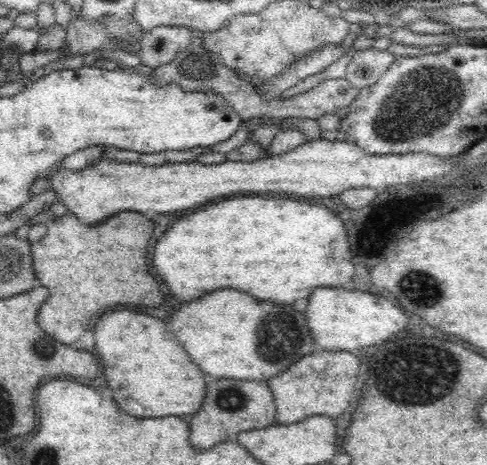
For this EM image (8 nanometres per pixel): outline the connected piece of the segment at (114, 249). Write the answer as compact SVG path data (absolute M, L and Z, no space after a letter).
M123 211L109 217L105 224L87 226L81 224L71 213L55 217L46 222L46 235L37 242L31 242L31 259L33 272L37 283L49 288L47 302L41 304L37 314L37 324L49 336L63 344L71 344L79 340L79 336L87 330L87 324L97 312L105 312L109 306L115 304L143 304L143 306L159 306L163 302L163 294L159 284L147 270L147 242L153 234L153 222L147 220L143 214L133 211Z

